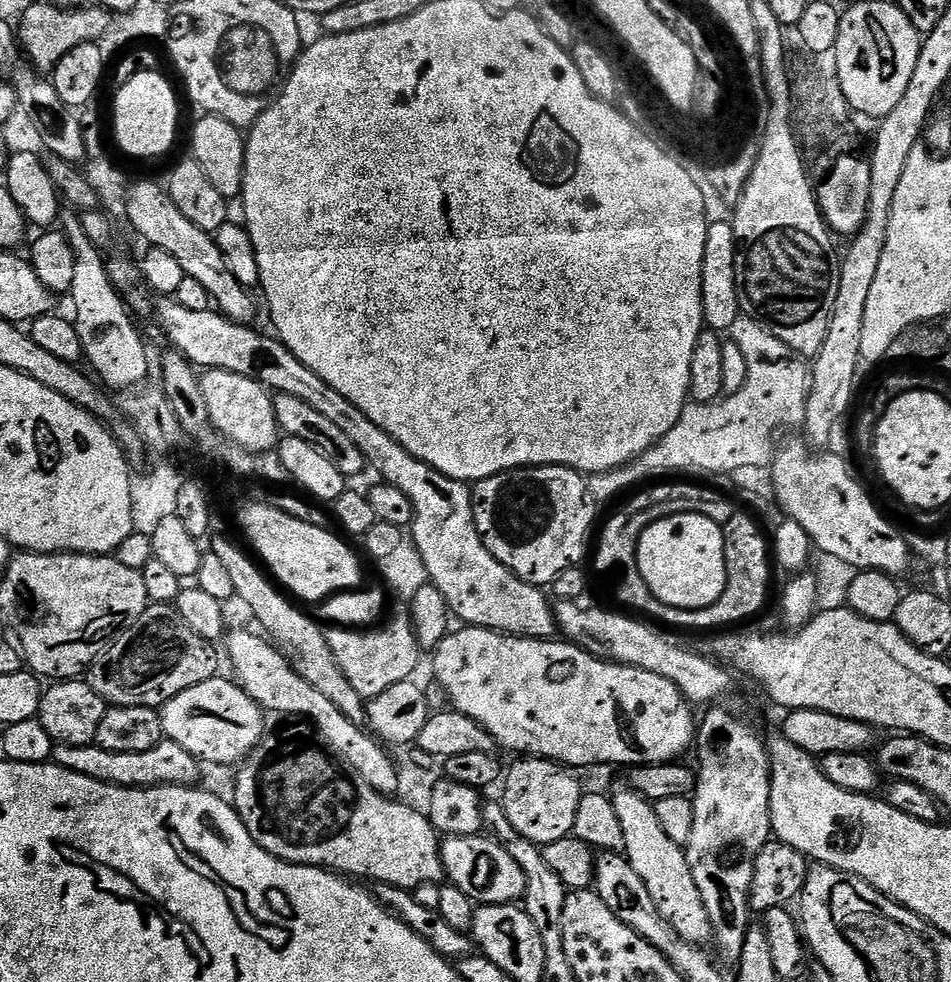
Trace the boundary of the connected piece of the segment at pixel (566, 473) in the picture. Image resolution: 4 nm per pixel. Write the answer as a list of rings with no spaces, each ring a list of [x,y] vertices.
[[[555,466],[515,468],[513,472],[499,472],[497,476],[475,481],[472,509],[476,529],[486,550],[490,550],[490,554],[494,554],[494,558],[498,558],[498,562],[502,562],[502,566],[509,568],[515,576],[537,586],[551,585],[562,570],[575,568],[581,563],[597,511],[588,492],[587,479],[573,468]]]

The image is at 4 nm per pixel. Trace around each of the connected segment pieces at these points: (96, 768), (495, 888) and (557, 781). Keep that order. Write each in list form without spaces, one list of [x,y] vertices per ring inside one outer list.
[[[167,738],[161,740],[158,746],[154,746],[154,750],[146,750],[142,754],[114,754],[110,750],[102,750],[95,746],[56,744],[51,759],[59,768],[89,776],[103,784],[117,784],[123,788],[158,788],[165,784],[192,786],[197,783],[196,757],[182,750],[178,742]]]
[[[484,834],[447,837],[441,843],[440,857],[444,863],[444,875],[447,883],[462,890],[462,894],[466,894],[466,898],[470,898],[472,903],[477,906],[481,904],[514,904],[524,895],[522,866],[518,866],[518,862],[514,862],[514,858],[510,858],[510,854],[506,854],[504,847],[494,838],[489,838]]]
[[[525,755],[507,765],[502,776],[504,797],[502,803],[506,818],[510,818],[514,830],[530,842],[545,846],[571,837],[574,833],[574,818],[578,818],[578,802],[582,795],[580,784],[565,765],[542,756]]]

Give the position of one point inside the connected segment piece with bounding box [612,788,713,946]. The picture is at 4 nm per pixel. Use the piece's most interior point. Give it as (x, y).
(663, 865)

